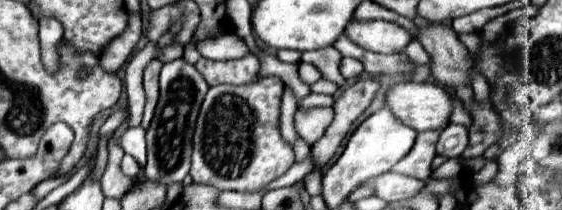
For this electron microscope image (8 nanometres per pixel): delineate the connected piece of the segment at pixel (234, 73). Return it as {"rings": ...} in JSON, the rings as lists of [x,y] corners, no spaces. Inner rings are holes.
{"rings":[[[247,54],[239,60],[227,60],[227,62],[215,62],[215,60],[201,58],[195,64],[195,68],[199,70],[199,74],[205,78],[209,86],[215,86],[215,84],[241,86],[241,84],[251,84],[251,82],[261,80],[259,58],[253,54]]]}

